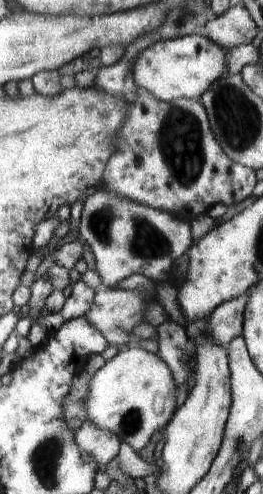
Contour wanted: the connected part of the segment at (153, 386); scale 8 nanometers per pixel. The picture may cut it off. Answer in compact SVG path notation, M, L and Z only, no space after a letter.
M133 343L119 350L90 376L89 393L85 399L86 421L113 433L120 443L127 443L140 452L153 433L171 421L177 409L176 401L177 385L168 365L157 354Z

